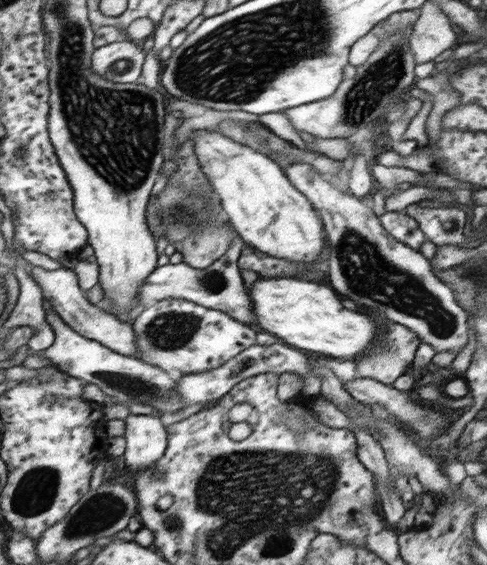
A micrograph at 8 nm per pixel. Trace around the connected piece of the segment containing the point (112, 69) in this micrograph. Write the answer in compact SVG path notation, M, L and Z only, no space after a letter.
M127 39L113 42L96 49L93 72L112 82L140 82L144 77L149 55L141 42Z

